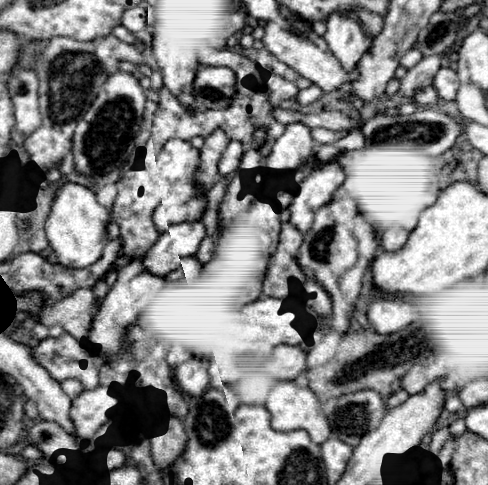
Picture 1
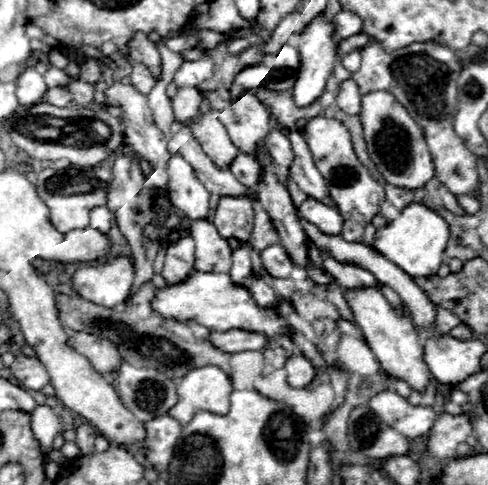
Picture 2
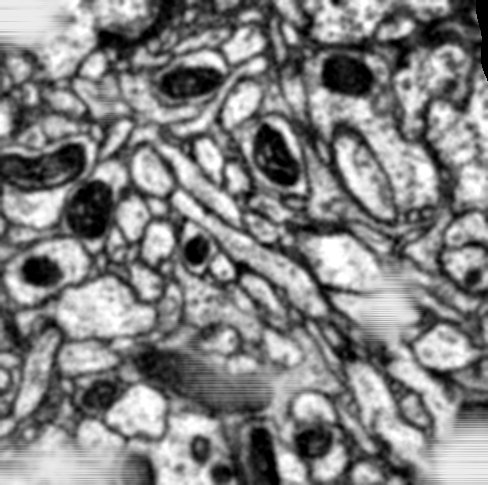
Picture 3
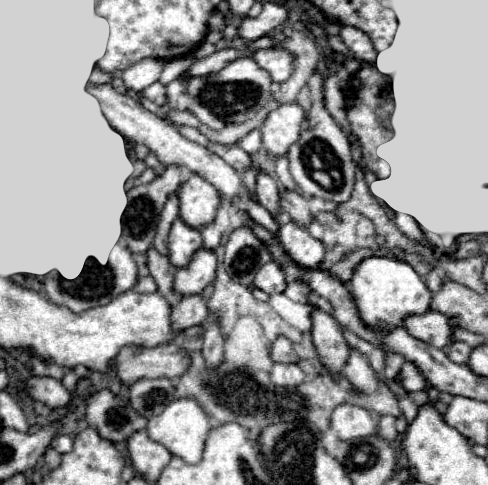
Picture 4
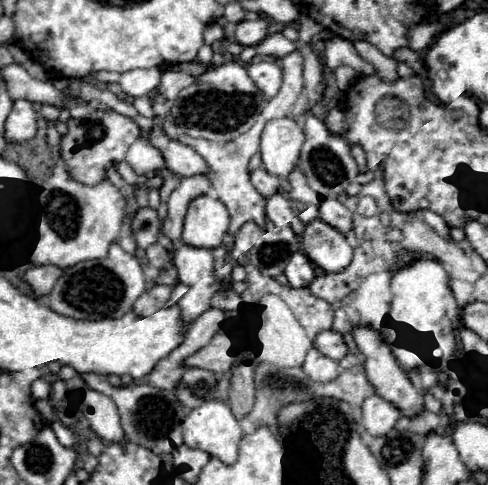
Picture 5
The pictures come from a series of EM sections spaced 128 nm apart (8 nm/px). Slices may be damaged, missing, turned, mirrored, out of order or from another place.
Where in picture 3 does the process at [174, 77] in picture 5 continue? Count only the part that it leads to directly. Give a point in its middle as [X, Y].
[212, 38]

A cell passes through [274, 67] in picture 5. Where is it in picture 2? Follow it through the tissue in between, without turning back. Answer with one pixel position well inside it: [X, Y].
[347, 24]

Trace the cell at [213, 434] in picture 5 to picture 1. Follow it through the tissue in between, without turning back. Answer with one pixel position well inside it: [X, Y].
[292, 408]

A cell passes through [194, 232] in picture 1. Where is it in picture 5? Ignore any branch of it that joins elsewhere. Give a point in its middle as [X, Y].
[330, 249]

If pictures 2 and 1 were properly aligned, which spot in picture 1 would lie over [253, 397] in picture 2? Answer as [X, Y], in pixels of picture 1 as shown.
[248, 420]

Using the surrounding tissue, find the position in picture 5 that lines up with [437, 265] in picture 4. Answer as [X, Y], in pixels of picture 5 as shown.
[466, 249]

